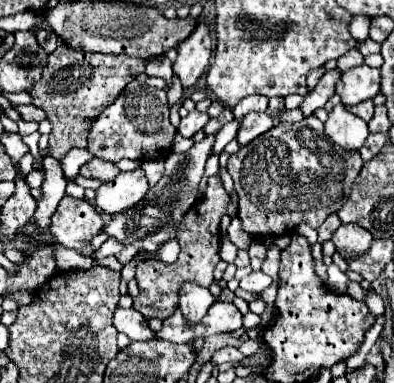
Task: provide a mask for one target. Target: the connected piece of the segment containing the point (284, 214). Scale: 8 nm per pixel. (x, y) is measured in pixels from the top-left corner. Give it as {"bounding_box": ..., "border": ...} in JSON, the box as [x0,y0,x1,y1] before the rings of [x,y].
{"bounding_box":[227,115,363,237],"border":[[[311,115],[299,123],[279,123],[259,135],[237,155],[229,157],[227,171],[239,193],[239,219],[253,237],[287,235],[305,223],[319,229],[327,215],[341,209],[363,161],[357,151],[345,151],[325,133],[323,123]]]}

